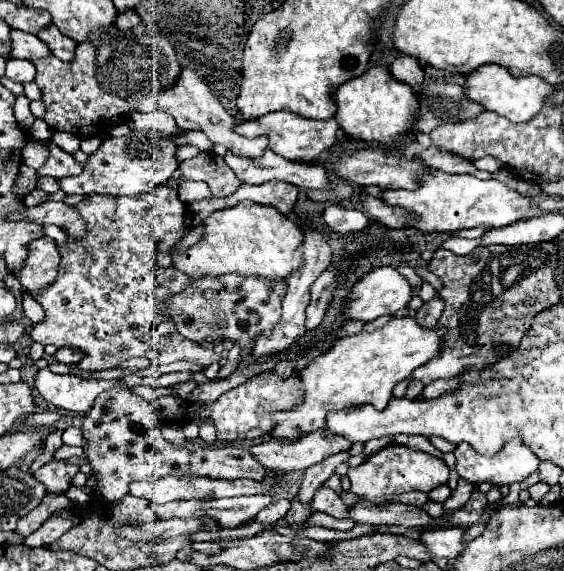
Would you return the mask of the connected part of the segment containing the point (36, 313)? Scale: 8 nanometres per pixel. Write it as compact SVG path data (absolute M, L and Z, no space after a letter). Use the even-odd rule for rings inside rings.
M23 289L23 303L21 305L23 305L23 311L25 311L27 319L31 319L33 323L43 319L43 307L35 299L31 299L31 295L25 293L25 289Z

